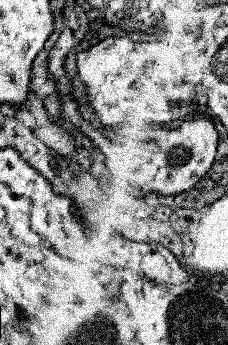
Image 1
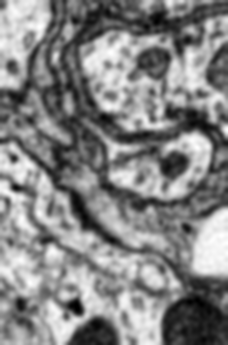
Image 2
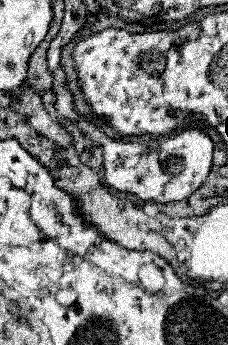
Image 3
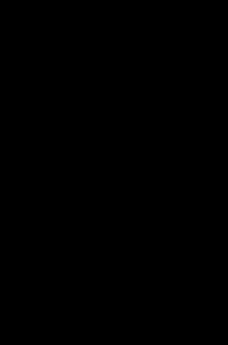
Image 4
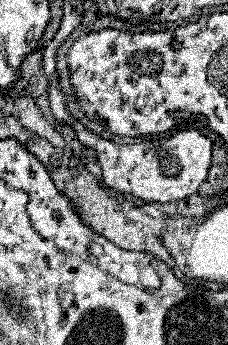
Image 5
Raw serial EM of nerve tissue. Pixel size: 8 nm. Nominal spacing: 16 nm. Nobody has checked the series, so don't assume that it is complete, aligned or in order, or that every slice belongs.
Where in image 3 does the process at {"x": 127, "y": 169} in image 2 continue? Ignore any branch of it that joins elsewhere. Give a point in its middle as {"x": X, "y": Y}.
{"x": 169, "y": 171}

